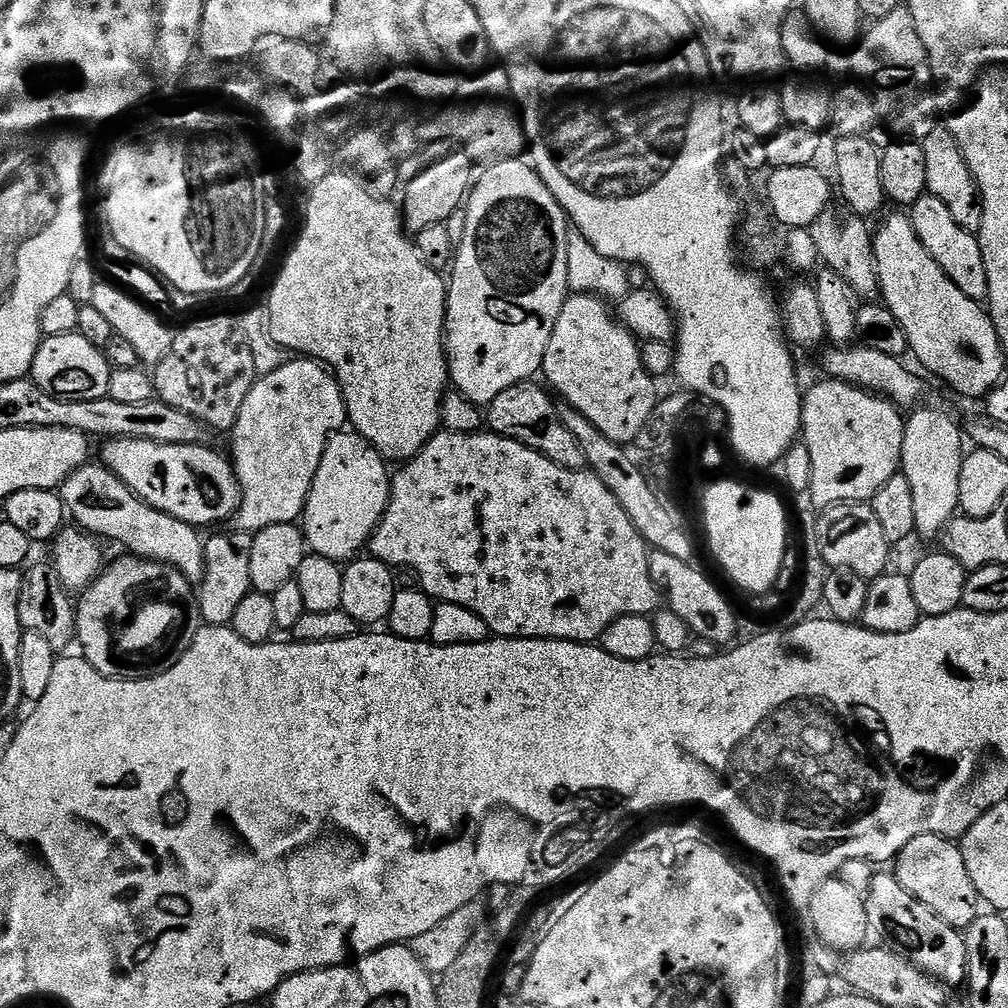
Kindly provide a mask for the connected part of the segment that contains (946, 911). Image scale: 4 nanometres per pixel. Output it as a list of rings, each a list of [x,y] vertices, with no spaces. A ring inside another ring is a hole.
[[[934,834],[915,836],[906,842],[896,857],[894,875],[898,882],[902,882],[902,886],[906,886],[906,890],[910,890],[910,894],[914,894],[914,898],[918,898],[918,902],[930,906],[930,910],[934,910],[942,922],[950,922],[950,926],[967,930],[976,921],[978,893],[976,884],[970,882],[968,861],[962,858],[959,843]]]

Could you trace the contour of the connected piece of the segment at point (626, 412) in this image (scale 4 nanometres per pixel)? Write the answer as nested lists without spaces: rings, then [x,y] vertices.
[[[572,294],[565,300],[562,306],[562,314],[558,314],[558,322],[554,322],[554,334],[550,334],[550,346],[546,346],[542,376],[548,379],[549,385],[547,384],[547,387],[551,389],[557,397],[560,395],[561,398],[564,399],[563,403],[567,405],[567,407],[573,408],[575,412],[582,414],[590,422],[594,422],[594,426],[598,426],[598,430],[602,430],[602,434],[606,434],[606,438],[610,438],[615,444],[621,446],[628,446],[633,443],[635,435],[638,434],[642,426],[645,425],[647,418],[650,417],[651,412],[658,403],[658,395],[656,396],[657,381],[646,370],[646,366],[642,366],[640,344],[636,337],[616,319],[615,315],[610,311],[609,305],[605,303],[601,297],[591,294]]]

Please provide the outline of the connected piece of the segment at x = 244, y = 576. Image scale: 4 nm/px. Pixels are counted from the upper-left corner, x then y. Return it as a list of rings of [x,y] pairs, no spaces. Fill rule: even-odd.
[[[230,530],[221,536],[207,537],[204,540],[204,577],[198,585],[198,603],[200,618],[205,625],[231,625],[242,598],[246,598],[246,594],[253,591],[250,582],[251,549],[252,536],[237,530]]]

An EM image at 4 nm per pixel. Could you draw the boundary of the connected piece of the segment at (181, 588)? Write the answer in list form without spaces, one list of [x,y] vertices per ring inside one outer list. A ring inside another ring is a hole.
[[[131,554],[121,555],[121,560],[116,560],[107,565],[100,575],[79,593],[75,601],[76,606],[76,640],[79,651],[84,659],[98,670],[98,674],[105,676],[112,672],[112,664],[108,664],[108,632],[128,616],[128,604],[136,600],[136,596],[144,596],[144,592],[160,592],[160,596],[189,596],[194,591],[190,583],[181,572],[168,564],[160,564],[157,560],[141,560]]]

